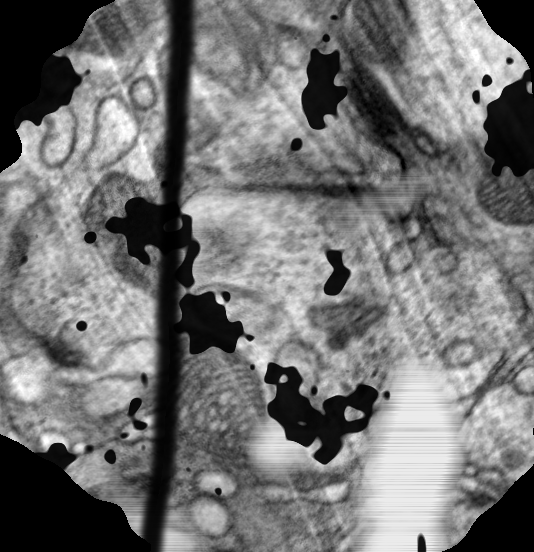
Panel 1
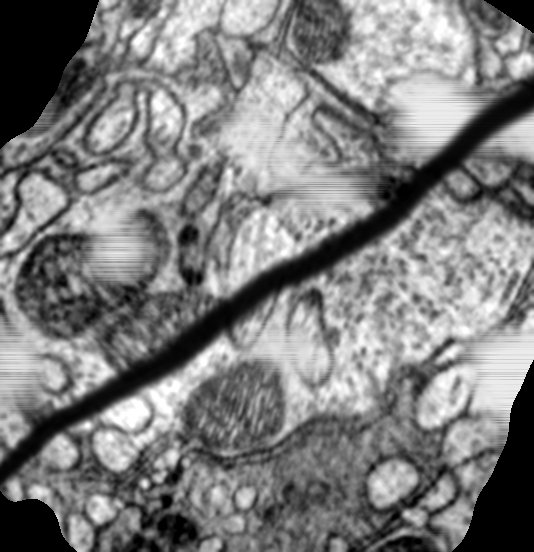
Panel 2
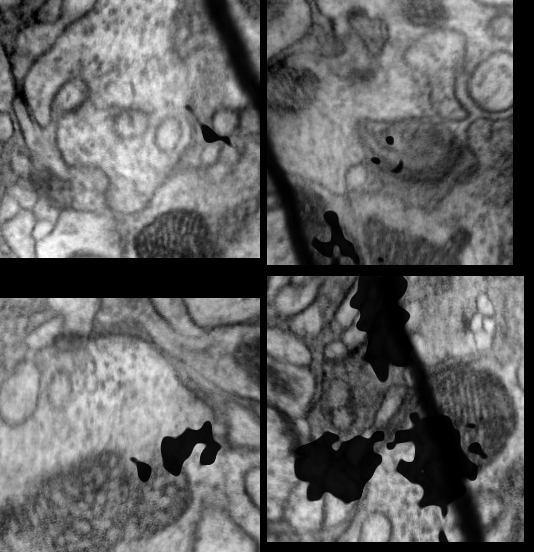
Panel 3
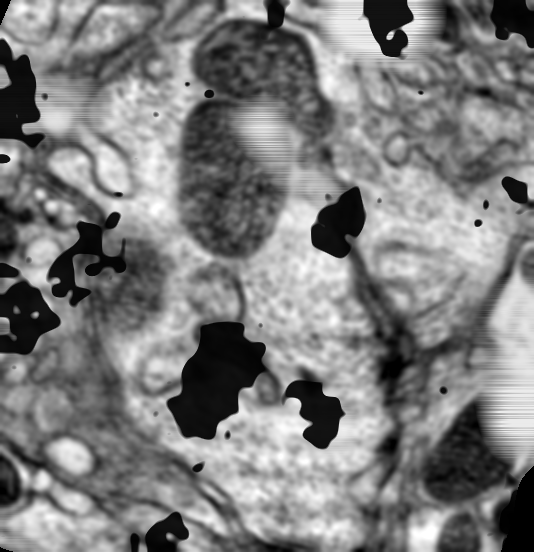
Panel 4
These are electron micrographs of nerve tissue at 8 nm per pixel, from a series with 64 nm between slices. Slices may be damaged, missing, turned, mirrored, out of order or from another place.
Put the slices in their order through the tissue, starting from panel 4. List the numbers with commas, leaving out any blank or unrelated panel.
4, 2, 1, 3

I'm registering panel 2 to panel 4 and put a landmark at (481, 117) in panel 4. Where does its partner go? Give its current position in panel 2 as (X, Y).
(174, 57)

